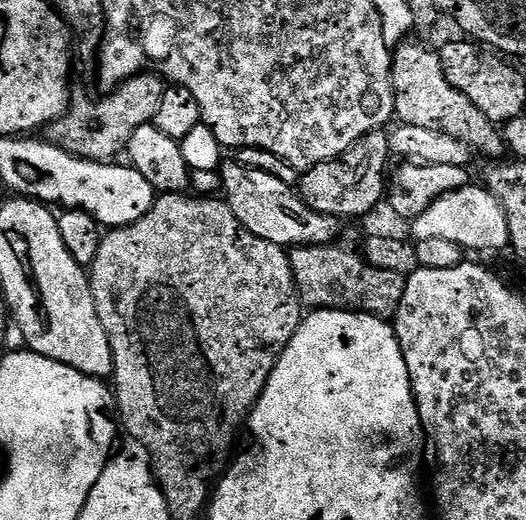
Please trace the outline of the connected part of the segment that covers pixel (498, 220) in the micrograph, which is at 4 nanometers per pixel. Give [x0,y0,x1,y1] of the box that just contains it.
[411,185,509,252]

